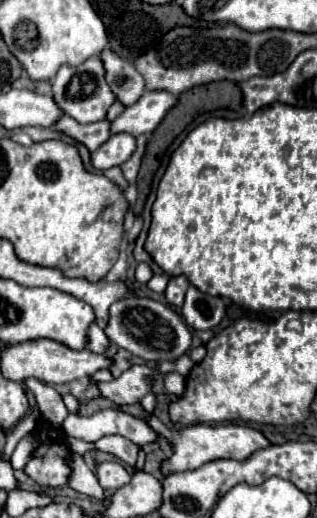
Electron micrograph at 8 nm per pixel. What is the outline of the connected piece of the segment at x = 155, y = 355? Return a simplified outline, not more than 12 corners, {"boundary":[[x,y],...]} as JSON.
{"boundary":[[126,297],[104,331],[144,361],[176,361],[186,323],[158,301]]}

